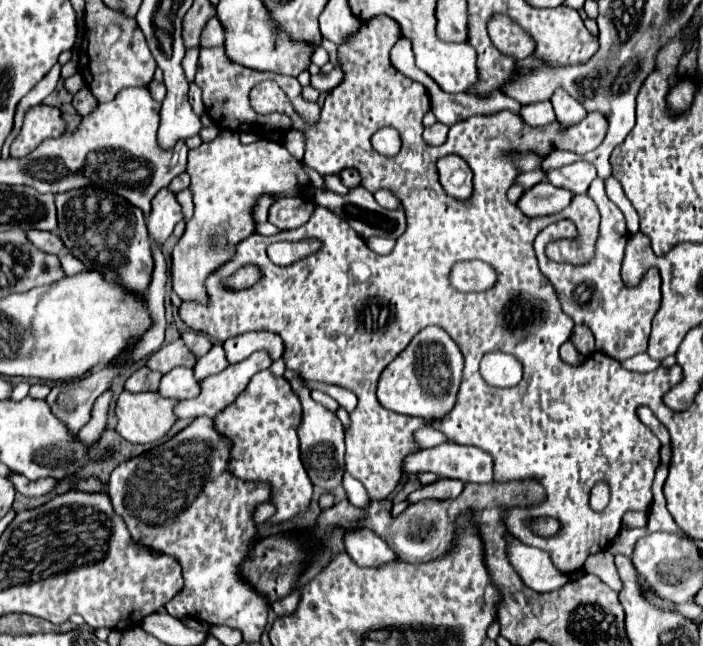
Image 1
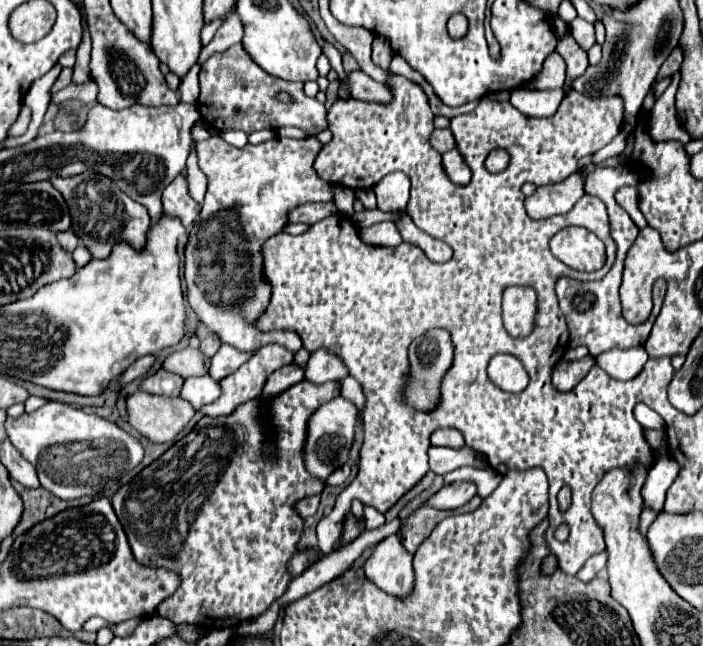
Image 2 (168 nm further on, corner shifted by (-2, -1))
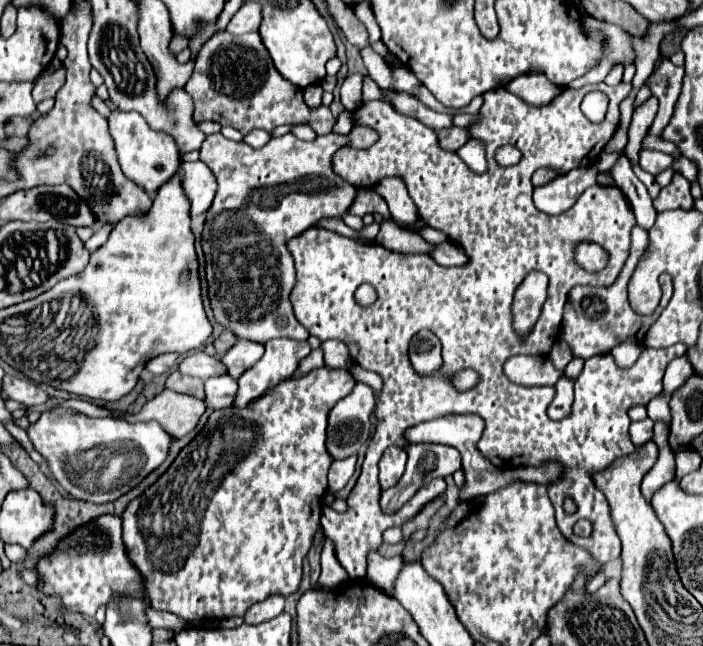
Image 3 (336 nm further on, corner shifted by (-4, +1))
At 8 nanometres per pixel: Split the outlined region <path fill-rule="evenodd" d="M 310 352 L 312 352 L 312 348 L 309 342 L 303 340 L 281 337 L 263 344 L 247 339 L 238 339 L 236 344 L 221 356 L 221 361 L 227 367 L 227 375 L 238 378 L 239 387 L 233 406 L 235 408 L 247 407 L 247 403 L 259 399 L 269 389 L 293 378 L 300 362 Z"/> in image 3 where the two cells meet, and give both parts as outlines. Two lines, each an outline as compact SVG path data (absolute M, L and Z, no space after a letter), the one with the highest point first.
M285 337L274 338L265 343L265 352L253 367L243 371L243 375L238 378L238 391L233 406L235 408L247 407L247 403L259 399L269 389L278 386L279 383L293 378L300 362L312 352L308 341L289 339Z
M238 339L236 344L221 356L221 361L227 367L227 375L240 378L244 370L250 369L263 357L265 344L247 339Z

